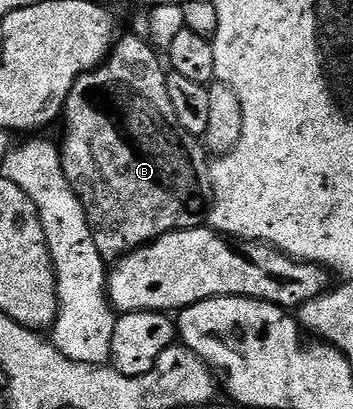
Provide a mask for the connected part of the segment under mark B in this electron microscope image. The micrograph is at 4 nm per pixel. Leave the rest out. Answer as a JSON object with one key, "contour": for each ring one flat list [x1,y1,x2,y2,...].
{"contour":[[131,32,125,34,125,38,124,35,117,37,115,46,108,53,108,59,101,66,83,74,74,84,74,88,70,88,70,96,66,100,62,115,64,142,59,143,60,159,62,168,66,172,66,180,82,204,88,227,94,236,94,248,98,248,98,252,106,260,123,258,132,250,137,250,138,247,145,246,146,243,175,230,189,230,195,226,205,225,208,207,212,205,209,155,198,141,197,135,186,132,186,128,182,128,182,124,178,124,178,116,174,116,174,108,170,104,170,92,166,92,168,74,161,55,148,42,138,40,136,34]]}

